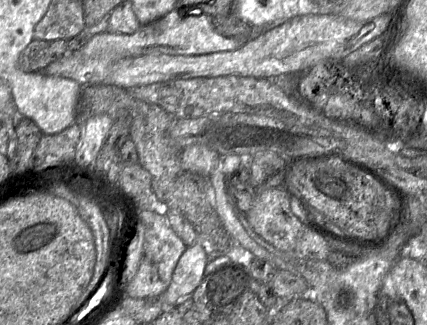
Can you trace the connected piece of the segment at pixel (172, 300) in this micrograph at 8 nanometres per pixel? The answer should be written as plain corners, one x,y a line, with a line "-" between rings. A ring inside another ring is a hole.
199,242
186,248
177,262
168,288
163,292
163,301
166,308
175,307
181,299
192,295
202,280
207,262
208,254

